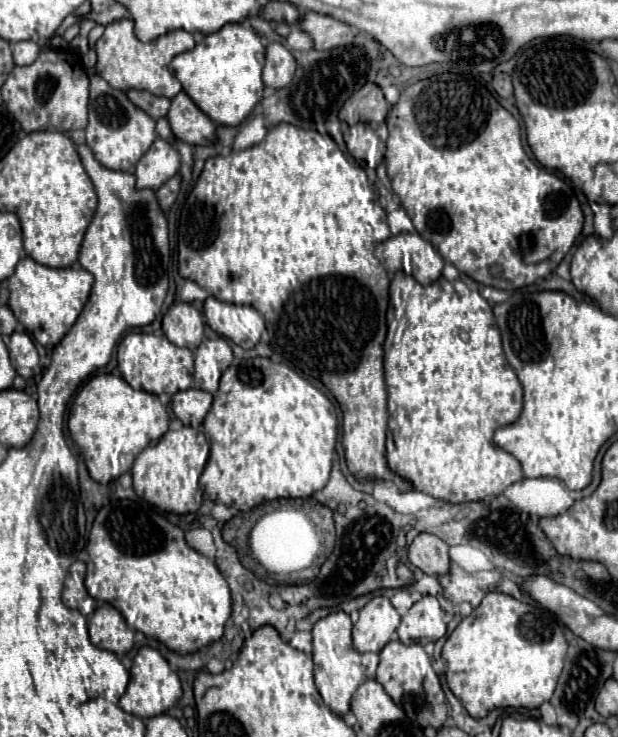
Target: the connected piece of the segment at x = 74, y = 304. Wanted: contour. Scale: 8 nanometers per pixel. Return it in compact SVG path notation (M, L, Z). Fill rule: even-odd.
M23 257L15 273L7 279L9 283L9 307L19 319L19 323L37 339L43 347L55 347L65 333L77 321L83 305L89 299L89 291L93 285L93 275L81 267L65 267L65 269L51 269L39 265L31 257Z

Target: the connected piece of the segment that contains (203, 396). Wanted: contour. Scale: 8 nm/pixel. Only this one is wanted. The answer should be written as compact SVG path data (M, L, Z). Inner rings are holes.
M185 389L185 391L177 391L173 395L171 409L173 409L175 417L183 421L183 425L199 429L211 407L211 401L213 401L213 395L207 391Z

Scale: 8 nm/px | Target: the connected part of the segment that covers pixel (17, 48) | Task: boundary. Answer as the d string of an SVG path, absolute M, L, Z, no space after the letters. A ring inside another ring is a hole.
M33 41L13 43L11 49L13 49L15 65L31 65L31 61L35 61L35 57L39 55L39 45Z

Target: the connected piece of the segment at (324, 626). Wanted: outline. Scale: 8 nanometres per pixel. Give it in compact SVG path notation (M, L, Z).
M345 611L329 613L313 625L313 663L315 663L315 685L325 701L325 705L337 713L345 715L349 711L349 701L355 689L367 679L365 667L361 663L361 653L355 651L351 643L351 617Z

